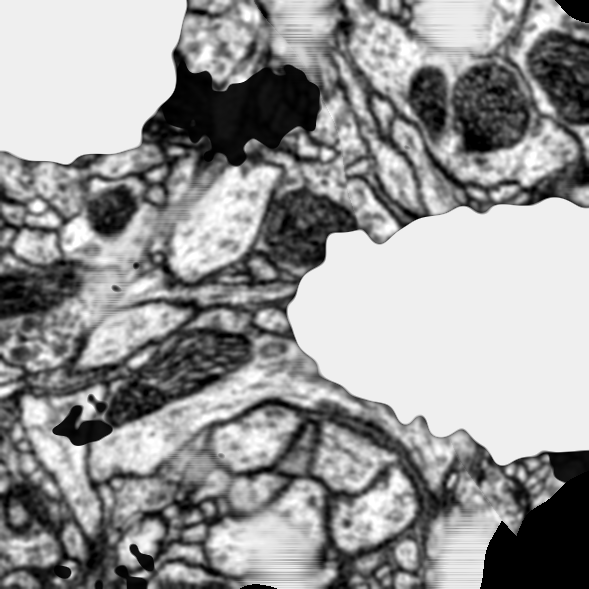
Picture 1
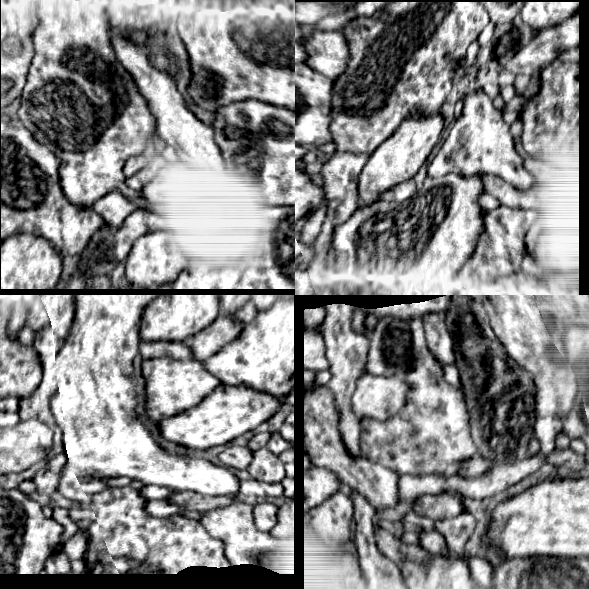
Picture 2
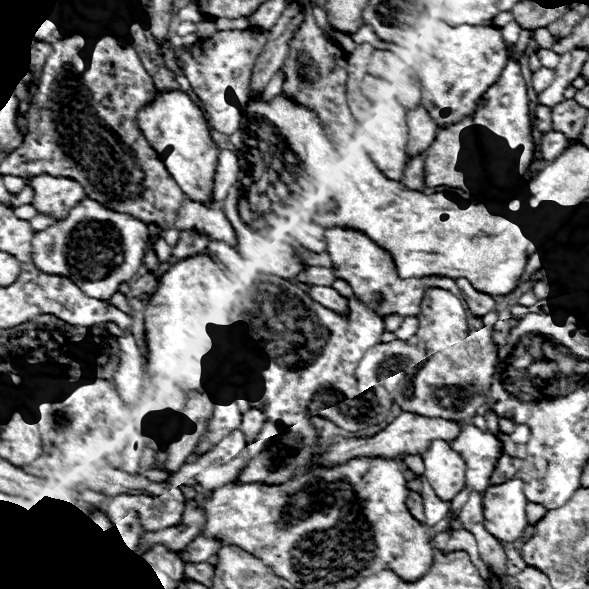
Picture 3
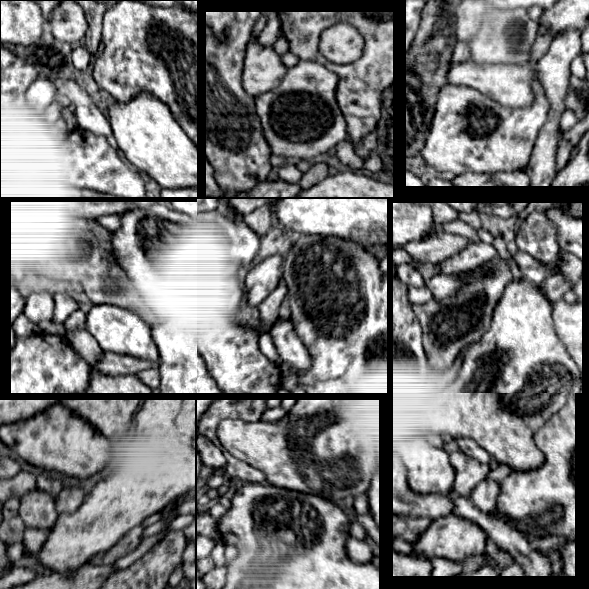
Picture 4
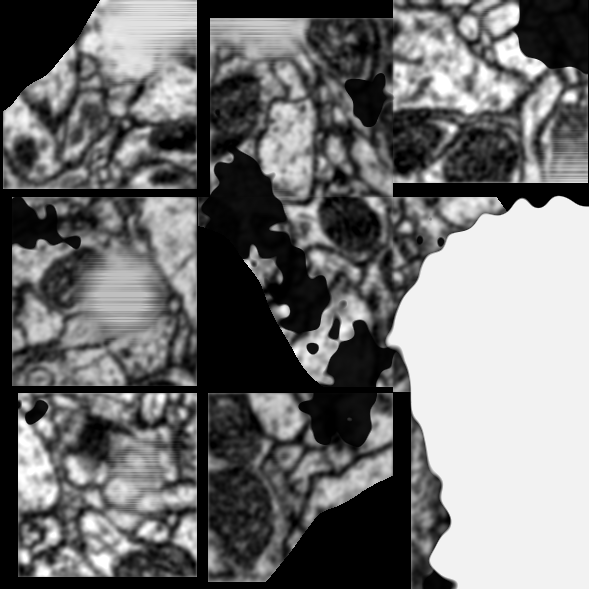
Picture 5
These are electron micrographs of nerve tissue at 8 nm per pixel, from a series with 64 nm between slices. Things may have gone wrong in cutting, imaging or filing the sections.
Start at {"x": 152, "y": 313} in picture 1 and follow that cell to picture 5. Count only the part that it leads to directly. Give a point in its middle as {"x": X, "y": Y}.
{"x": 287, "y": 151}

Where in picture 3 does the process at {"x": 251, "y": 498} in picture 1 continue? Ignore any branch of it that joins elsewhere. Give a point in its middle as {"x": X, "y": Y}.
{"x": 424, "y": 129}

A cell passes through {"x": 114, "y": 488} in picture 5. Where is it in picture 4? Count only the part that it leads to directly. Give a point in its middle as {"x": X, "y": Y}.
{"x": 268, "y": 308}

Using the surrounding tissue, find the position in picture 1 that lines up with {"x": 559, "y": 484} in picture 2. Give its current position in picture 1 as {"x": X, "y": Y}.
{"x": 207, "y": 194}

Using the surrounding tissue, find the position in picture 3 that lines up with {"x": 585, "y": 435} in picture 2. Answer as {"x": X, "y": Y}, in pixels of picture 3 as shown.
{"x": 111, "y": 275}

